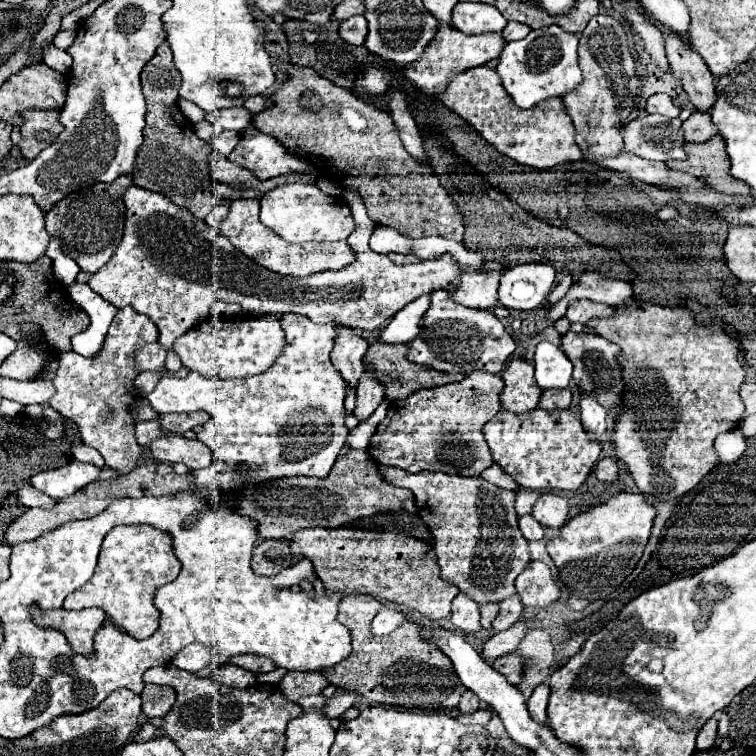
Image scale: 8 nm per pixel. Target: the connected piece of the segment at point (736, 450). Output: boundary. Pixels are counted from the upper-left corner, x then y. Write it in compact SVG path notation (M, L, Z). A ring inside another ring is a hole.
M732 429L728 433L722 433L714 441L714 449L720 457L720 463L734 463L746 450L746 439L740 429Z

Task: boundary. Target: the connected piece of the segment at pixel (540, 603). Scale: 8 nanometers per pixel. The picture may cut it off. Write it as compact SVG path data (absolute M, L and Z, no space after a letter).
M532 561L516 579L516 591L524 605L546 609L560 597L560 587L550 575L550 569L542 561Z

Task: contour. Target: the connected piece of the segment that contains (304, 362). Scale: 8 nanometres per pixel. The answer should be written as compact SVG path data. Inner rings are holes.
M286 313L280 317L280 325L286 333L286 345L282 355L264 373L220 379L190 371L184 379L162 377L154 393L146 397L159 414L204 409L210 415L196 439L206 443L216 457L210 467L192 471L194 483L200 488L236 492L233 487L242 488L276 477L326 477L344 443L352 449L366 449L378 423L387 415L390 401L385 399L368 421L354 427L346 437L346 383L328 357L336 334L335 324L314 323L308 317ZM310 349L314 349L312 359ZM223 472L226 480L216 479Z

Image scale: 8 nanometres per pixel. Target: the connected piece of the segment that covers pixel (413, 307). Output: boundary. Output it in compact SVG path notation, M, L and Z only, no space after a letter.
M430 293L420 296L410 305L406 305L400 313L396 313L396 317L380 333L380 341L394 343L394 345L412 341L412 337L416 337L416 333L418 333L418 323L422 319L422 315L428 311L428 307L430 307Z

